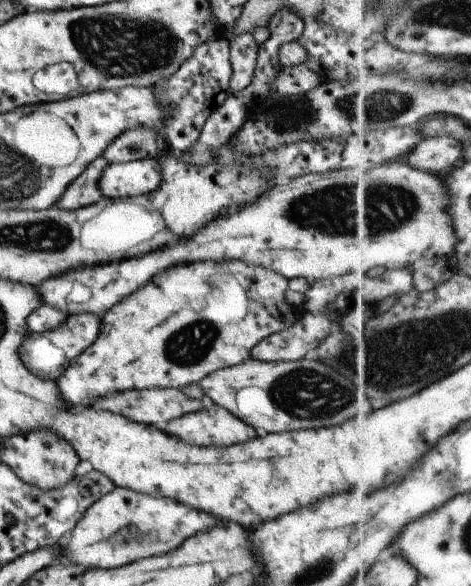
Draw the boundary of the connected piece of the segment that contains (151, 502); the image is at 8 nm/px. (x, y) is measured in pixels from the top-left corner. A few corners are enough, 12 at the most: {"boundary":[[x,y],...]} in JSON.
{"boundary":[[115,486],[60,547],[84,568],[178,548],[214,522],[178,501]]}

